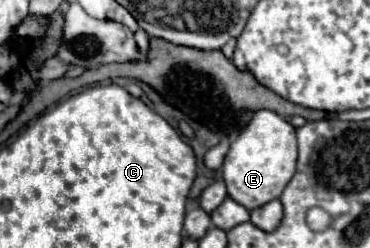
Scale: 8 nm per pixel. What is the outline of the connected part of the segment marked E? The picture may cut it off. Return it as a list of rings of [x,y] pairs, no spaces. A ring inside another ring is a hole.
[[[258,111],[224,157],[222,179],[228,195],[248,211],[270,203],[270,199],[278,199],[296,171],[296,153],[296,129],[274,111]]]

